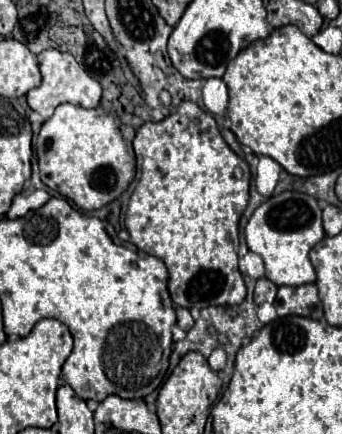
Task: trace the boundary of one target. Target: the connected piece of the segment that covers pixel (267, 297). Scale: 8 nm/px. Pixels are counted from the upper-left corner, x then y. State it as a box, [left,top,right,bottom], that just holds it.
[254,278,278,304]

